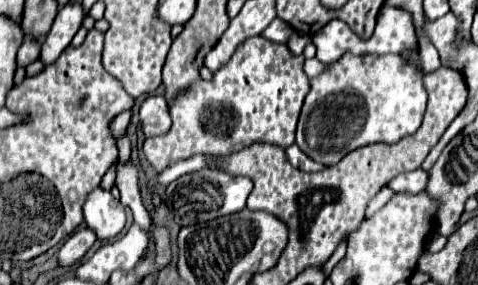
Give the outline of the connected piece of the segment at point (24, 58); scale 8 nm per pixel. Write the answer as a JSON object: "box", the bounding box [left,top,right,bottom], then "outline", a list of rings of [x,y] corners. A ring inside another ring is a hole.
{"box":[17,36,41,68],"outline":[[[27,36],[17,52],[17,66],[27,68],[31,62],[35,62],[39,58],[39,50],[41,50],[41,44],[35,42],[31,36]]]}

